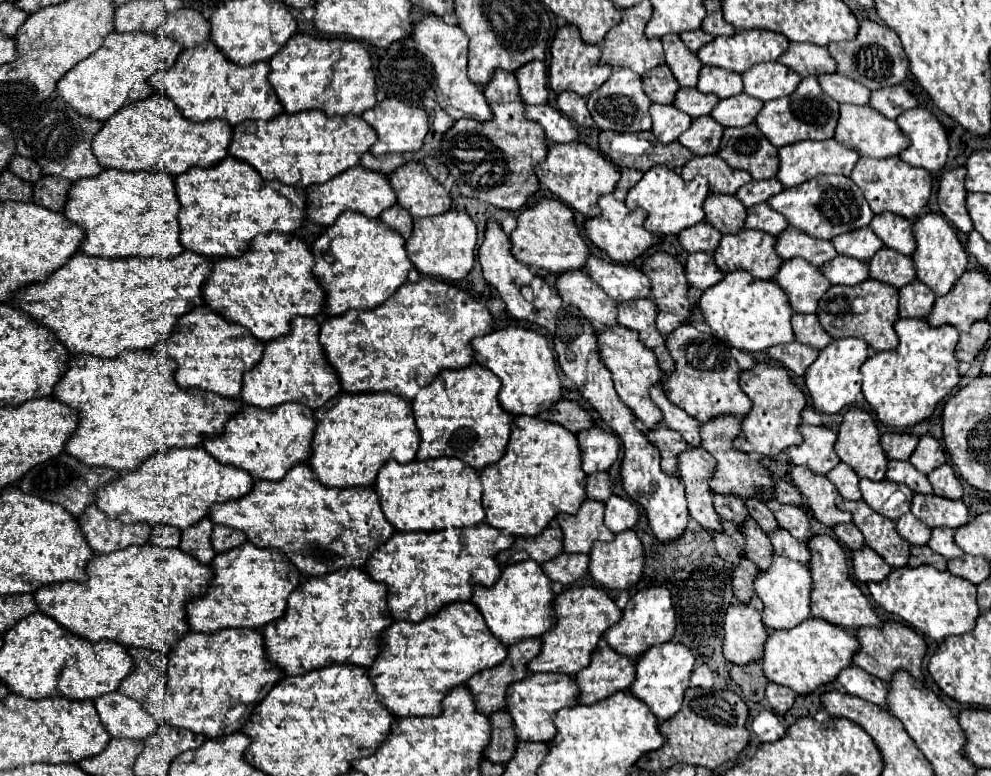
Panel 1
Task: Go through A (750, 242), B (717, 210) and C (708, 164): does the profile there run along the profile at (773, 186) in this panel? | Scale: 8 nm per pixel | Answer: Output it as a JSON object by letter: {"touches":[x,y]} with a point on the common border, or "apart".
{"A":"apart","B":{"touches":[740,200]},"C":{"touches":[743,184]}}

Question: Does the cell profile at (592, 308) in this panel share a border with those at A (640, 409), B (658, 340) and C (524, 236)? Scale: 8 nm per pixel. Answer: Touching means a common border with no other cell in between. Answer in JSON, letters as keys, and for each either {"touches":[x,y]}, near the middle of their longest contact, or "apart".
{"A":{"touches":[608,326]},"B":{"touches":[617,315]},"C":{"touches":[571,270]}}

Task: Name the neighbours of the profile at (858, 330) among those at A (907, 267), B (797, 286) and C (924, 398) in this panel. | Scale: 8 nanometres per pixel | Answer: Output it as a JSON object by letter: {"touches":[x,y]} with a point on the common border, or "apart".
{"A":{"touches":[884,282]},"B":{"touches":[822,296]},"C":{"touches":[898,339]}}

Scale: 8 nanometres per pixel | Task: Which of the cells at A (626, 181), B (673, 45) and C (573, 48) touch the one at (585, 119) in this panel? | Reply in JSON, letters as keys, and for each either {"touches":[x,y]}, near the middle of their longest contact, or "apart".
{"A":"apart","B":"apart","C":{"touches":[574,92]}}

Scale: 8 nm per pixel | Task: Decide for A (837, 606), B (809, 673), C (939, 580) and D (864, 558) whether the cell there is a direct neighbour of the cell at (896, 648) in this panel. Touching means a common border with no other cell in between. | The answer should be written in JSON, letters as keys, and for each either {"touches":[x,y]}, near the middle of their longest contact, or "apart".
{"A":{"touches":[870,626]},"B":{"touches":[859,647]},"C":{"touches":[913,628]},"D":"apart"}

